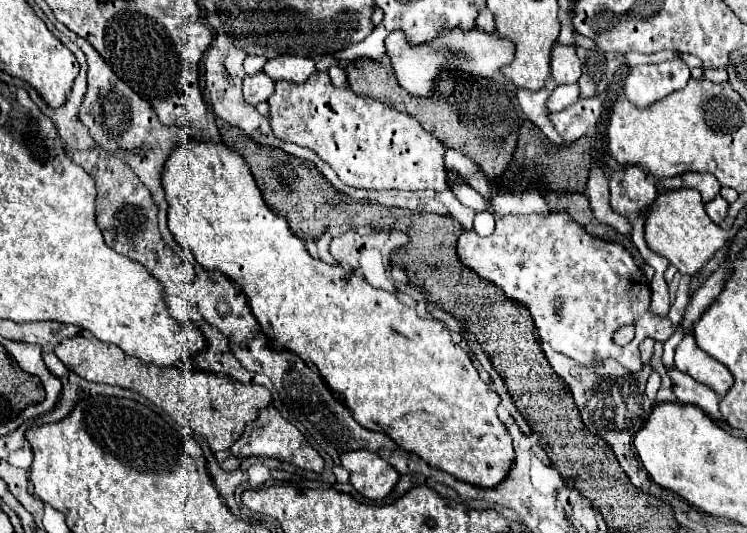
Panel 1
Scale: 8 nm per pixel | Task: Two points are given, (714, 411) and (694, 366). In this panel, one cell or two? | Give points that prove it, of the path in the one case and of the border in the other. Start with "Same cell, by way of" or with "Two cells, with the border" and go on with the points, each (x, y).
Two cells, with the border (675, 368), (678, 368), (682, 373), (687, 373), (692, 379), (708, 385), (721, 398)

